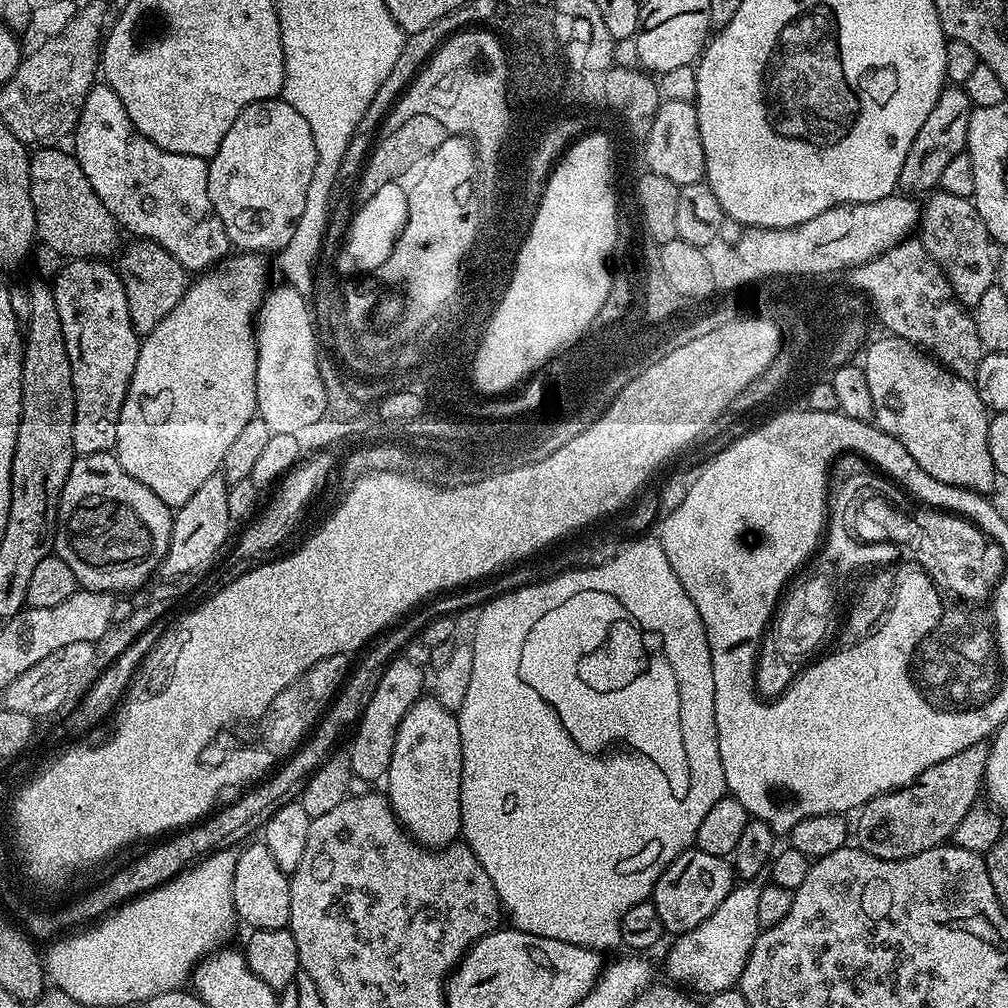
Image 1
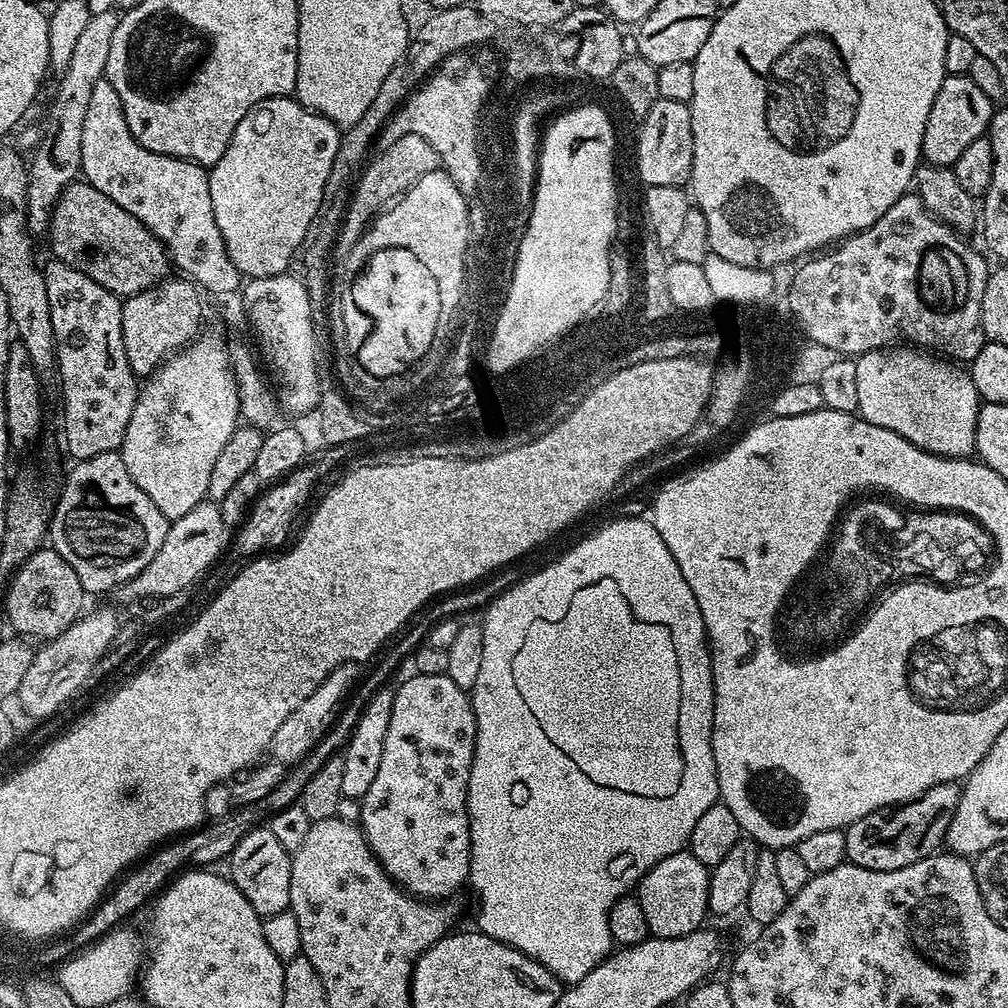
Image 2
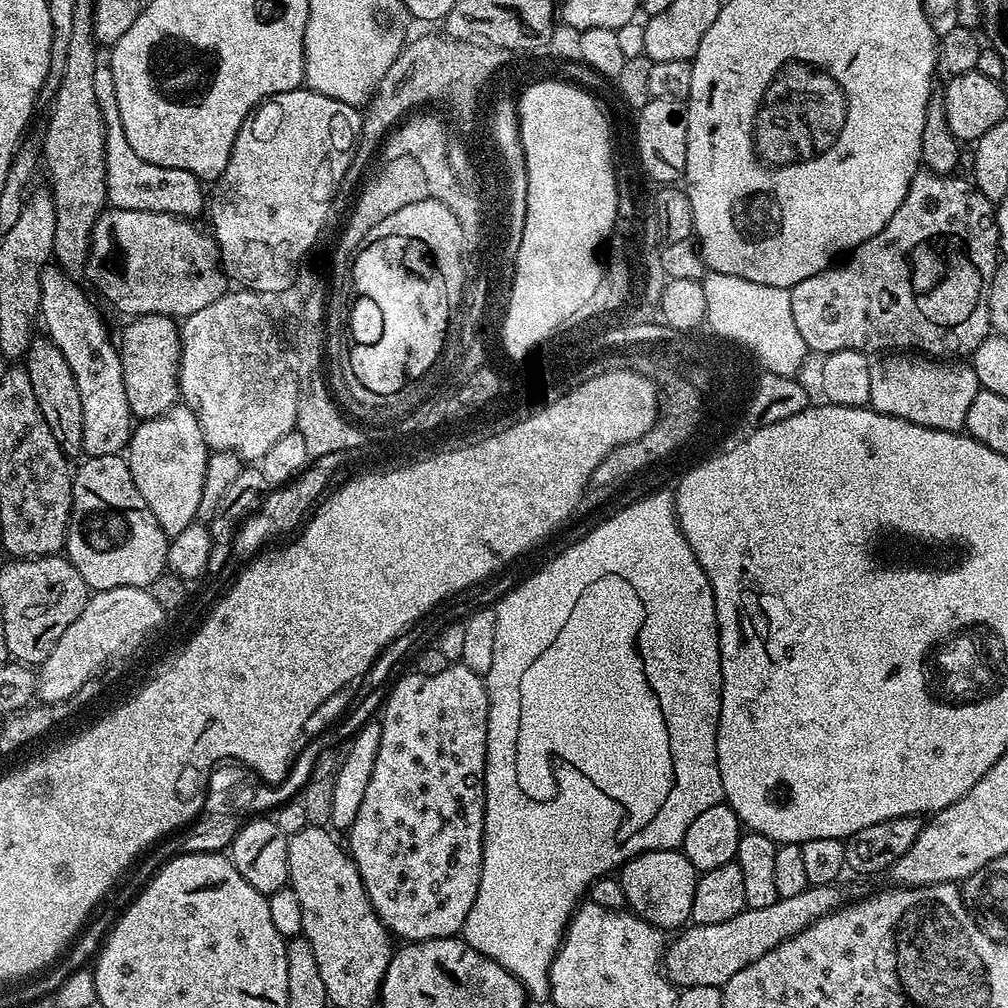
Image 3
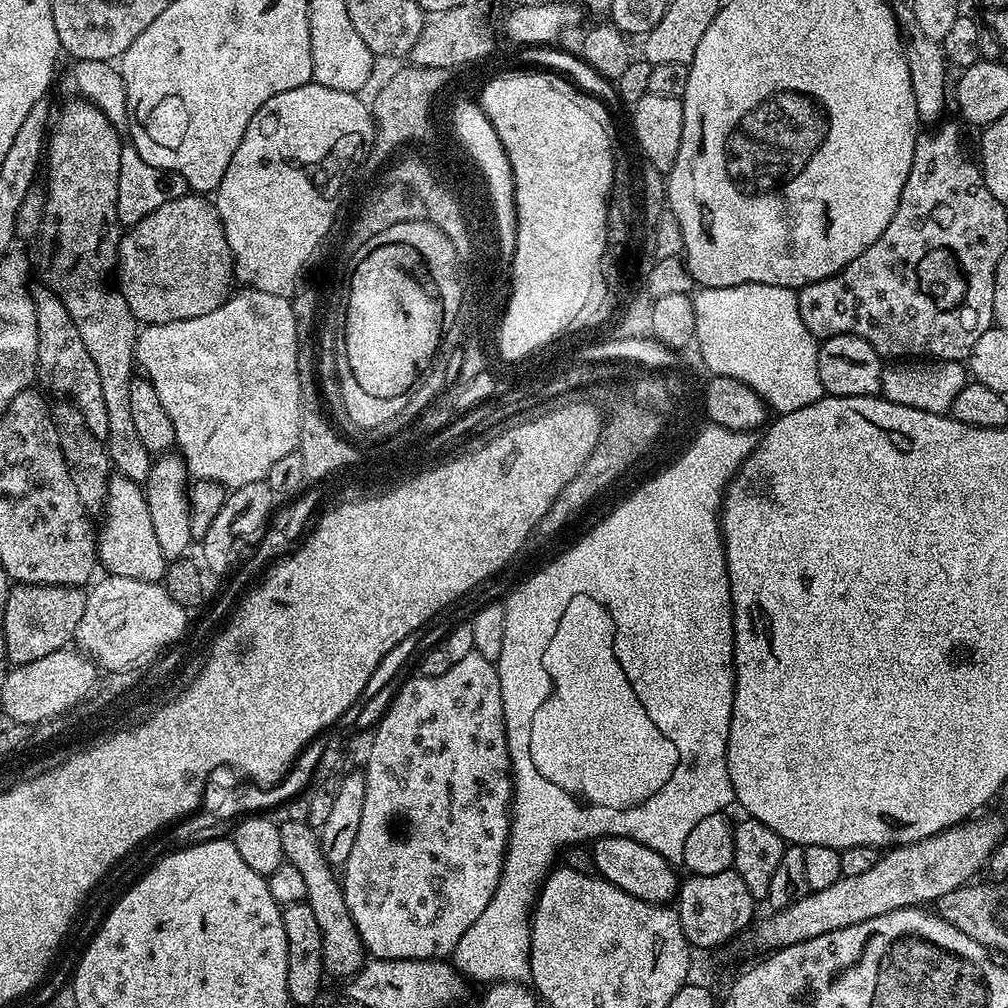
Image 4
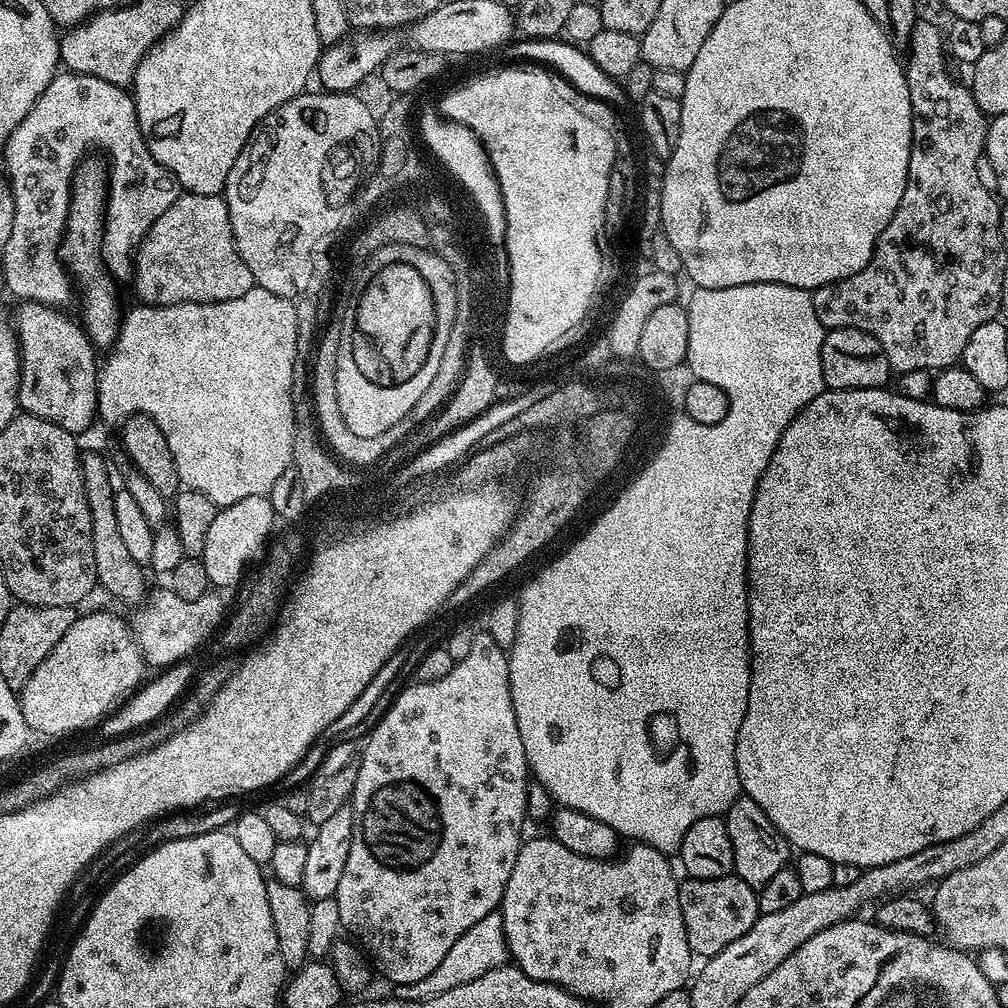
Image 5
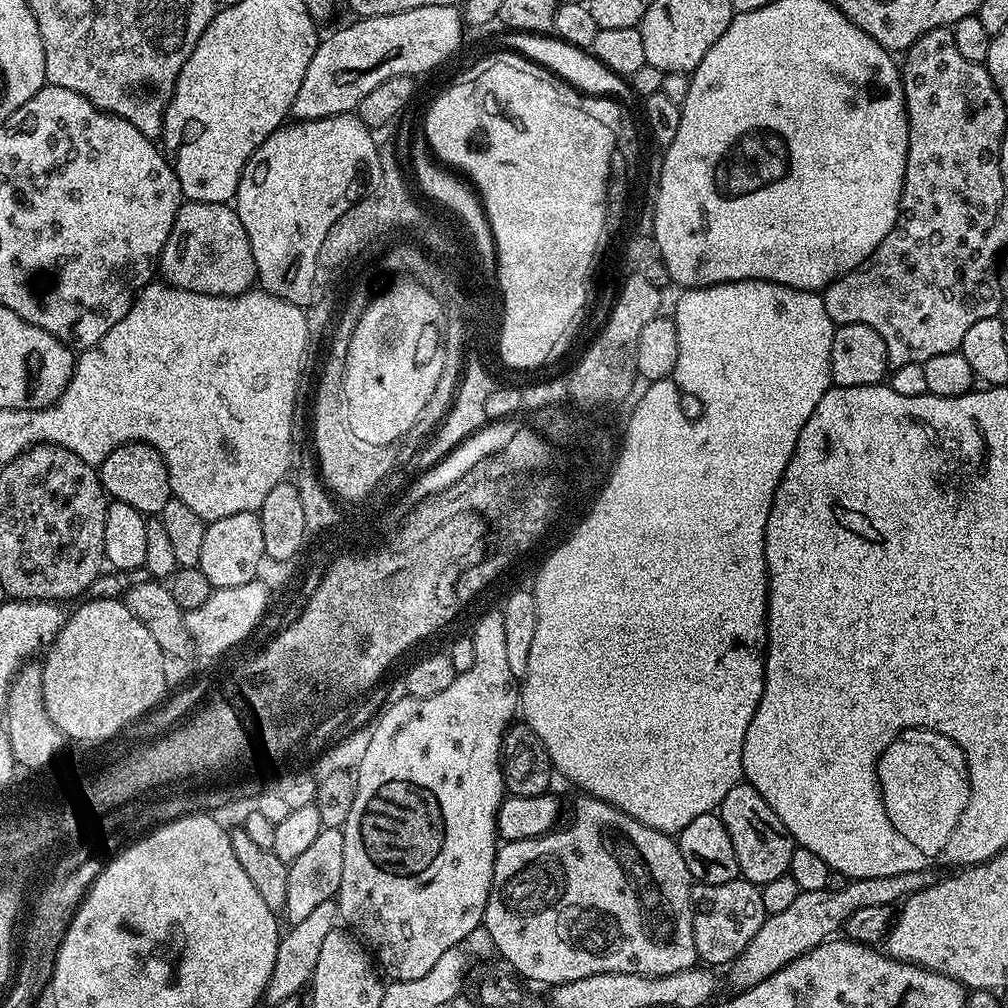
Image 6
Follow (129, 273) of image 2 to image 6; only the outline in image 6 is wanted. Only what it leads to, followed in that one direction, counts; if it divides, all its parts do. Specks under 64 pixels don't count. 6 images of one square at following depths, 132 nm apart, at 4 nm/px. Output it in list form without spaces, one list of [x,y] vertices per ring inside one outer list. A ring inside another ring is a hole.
[[[193,200],[181,203],[178,214],[174,218],[174,226],[158,257],[158,272],[159,275],[160,272],[164,275],[161,277],[172,287],[187,292],[211,296],[241,296],[243,292],[253,291],[258,280],[256,265],[252,263],[250,238],[246,234],[246,226],[242,226],[242,218],[238,218],[235,207],[231,203],[215,204]]]

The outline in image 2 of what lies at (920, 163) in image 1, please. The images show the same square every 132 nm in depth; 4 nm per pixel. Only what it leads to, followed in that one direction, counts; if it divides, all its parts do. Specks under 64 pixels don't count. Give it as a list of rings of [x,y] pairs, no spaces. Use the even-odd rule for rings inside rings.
[[[967,74],[963,76],[945,75],[938,94],[934,94],[934,106],[930,106],[930,118],[926,118],[926,130],[922,134],[922,156],[927,163],[943,168],[954,165],[962,155],[962,150],[970,146],[978,137],[985,135],[992,121],[994,101],[982,94],[979,86]]]

